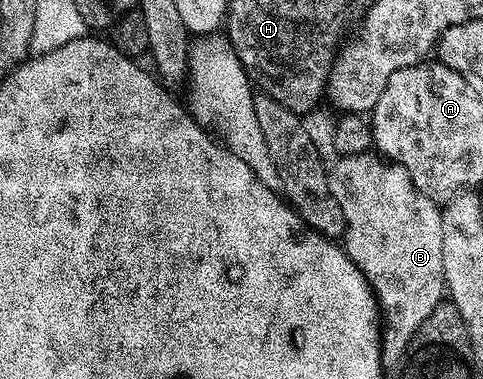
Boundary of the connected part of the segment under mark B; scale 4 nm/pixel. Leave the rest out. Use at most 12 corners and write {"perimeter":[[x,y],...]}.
{"perimeter":[[377,153],[329,168],[387,352],[443,302],[442,207]]}

